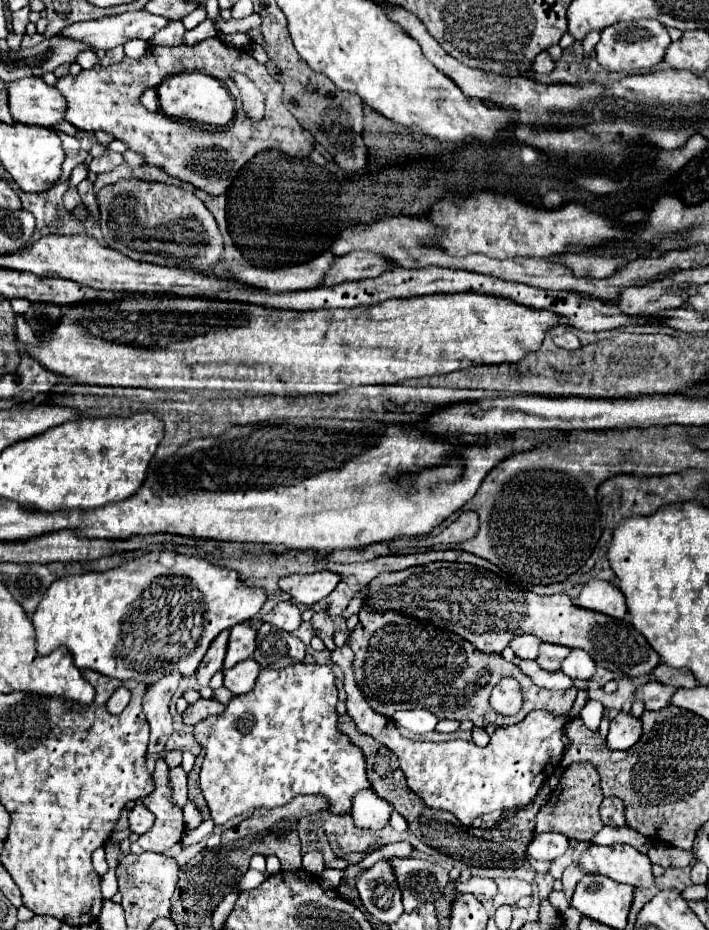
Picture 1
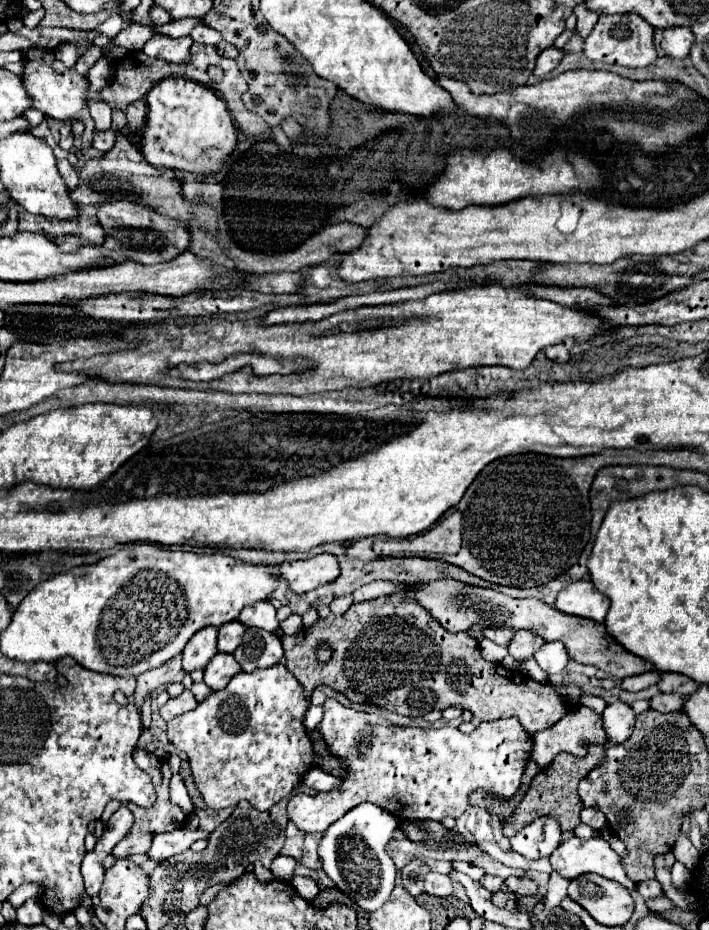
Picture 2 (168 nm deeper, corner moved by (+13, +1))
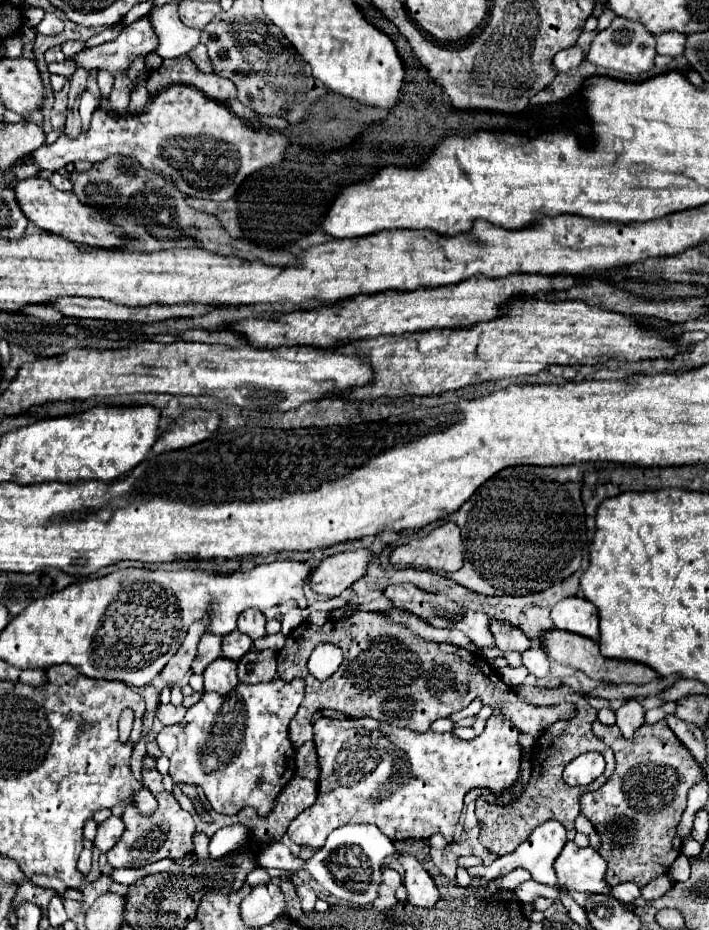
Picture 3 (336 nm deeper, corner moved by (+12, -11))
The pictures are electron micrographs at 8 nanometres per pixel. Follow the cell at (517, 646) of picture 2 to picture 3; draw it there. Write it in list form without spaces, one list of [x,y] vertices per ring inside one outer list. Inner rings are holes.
[[[491,622],[491,632],[501,652],[527,652],[533,646],[531,640],[509,622]]]

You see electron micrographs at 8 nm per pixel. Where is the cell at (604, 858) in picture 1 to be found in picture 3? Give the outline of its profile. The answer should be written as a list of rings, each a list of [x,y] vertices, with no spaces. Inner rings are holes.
[[[569,840],[555,862],[555,872],[559,886],[567,892],[611,894],[611,886],[605,880],[607,862],[591,846],[579,848]]]

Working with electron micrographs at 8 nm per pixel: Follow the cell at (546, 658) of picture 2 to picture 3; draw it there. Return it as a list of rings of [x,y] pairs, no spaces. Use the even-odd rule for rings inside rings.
[[[533,646],[529,652],[523,652],[523,664],[525,668],[537,676],[537,678],[547,678],[549,676],[549,670],[551,670],[551,664],[549,664],[549,658],[547,654],[539,648],[539,646]]]

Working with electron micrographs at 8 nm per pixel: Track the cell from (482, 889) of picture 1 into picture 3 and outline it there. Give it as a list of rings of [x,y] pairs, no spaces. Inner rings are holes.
[[[409,854],[401,856],[401,864],[405,866],[405,880],[403,884],[407,886],[407,902],[413,906],[425,906],[433,908],[439,900],[439,890],[429,876],[429,872]]]

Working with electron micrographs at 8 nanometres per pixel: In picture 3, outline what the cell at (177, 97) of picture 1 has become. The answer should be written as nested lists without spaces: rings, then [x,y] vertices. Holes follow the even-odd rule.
[[[169,86],[169,88],[163,88],[161,92],[157,92],[155,96],[151,96],[147,110],[137,116],[129,116],[129,114],[127,116],[113,116],[109,110],[97,108],[93,112],[91,128],[85,136],[81,134],[79,138],[71,140],[61,134],[57,138],[57,142],[53,142],[51,146],[37,148],[29,156],[35,164],[31,162],[31,164],[25,164],[23,168],[19,168],[15,172],[15,176],[11,178],[11,182],[21,180],[21,176],[35,176],[39,172],[39,168],[53,172],[53,170],[67,166],[69,162],[75,162],[75,160],[89,160],[95,164],[95,162],[107,160],[109,156],[121,154],[121,156],[135,158],[145,170],[165,176],[187,196],[209,198],[209,200],[227,200],[235,194],[239,184],[249,174],[253,174],[265,166],[277,164],[283,158],[285,146],[287,146],[287,138],[281,132],[271,130],[267,126],[261,126],[261,128],[253,128],[251,124],[243,126],[243,120],[233,116],[225,104],[211,100],[203,92],[189,88],[189,86]]]

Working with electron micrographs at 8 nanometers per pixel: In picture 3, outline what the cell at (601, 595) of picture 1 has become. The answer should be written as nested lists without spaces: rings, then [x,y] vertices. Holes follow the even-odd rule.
[[[581,596],[565,598],[553,606],[553,624],[559,630],[575,632],[593,640],[599,640],[599,612],[589,600]]]

